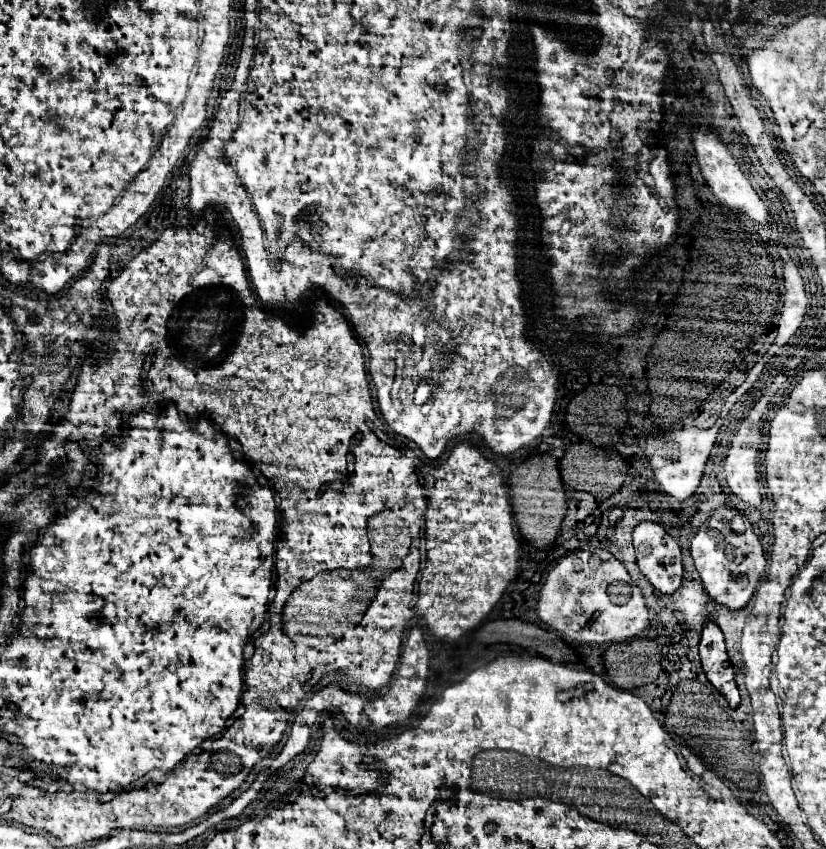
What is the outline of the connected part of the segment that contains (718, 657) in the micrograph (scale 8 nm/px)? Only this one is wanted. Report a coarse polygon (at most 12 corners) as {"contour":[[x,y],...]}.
{"contour":[[706,620],[700,660],[706,678],[736,708],[740,694],[722,630]]}

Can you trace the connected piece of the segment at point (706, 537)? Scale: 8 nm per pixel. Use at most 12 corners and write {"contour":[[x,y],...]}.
{"contour":[[718,506],[690,552],[706,592],[738,610],[764,576],[766,558],[752,524]]}

